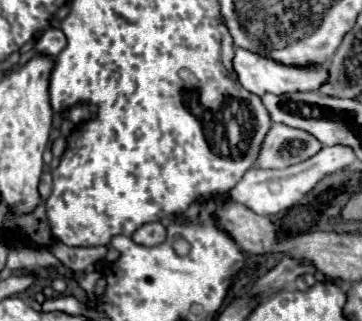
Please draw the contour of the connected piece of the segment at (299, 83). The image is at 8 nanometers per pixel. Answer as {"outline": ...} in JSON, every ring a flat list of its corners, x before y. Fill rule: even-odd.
{"outline":[[240,47,234,51,232,67,234,67,234,73,236,73,240,85,254,95,264,95,264,93,282,95,282,93,294,93,294,91,314,91,328,79,326,67,304,67,304,69,286,67,286,65,280,65,276,61,270,61,266,57,260,57,260,55,240,49]]}

